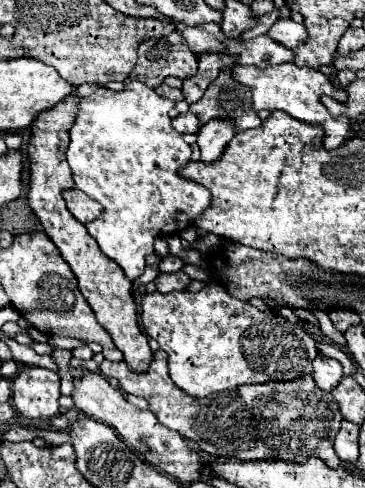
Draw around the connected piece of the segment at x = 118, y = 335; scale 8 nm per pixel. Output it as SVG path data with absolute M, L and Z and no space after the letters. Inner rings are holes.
M66 95L58 105L46 109L36 115L30 125L30 147L26 149L30 159L30 181L28 181L28 201L36 217L40 219L46 235L56 243L66 263L72 267L74 275L78 277L78 287L82 295L88 299L92 311L96 313L98 323L110 333L114 345L124 353L124 361L130 365L132 371L144 371L152 361L152 351L148 347L148 337L140 333L136 305L132 299L132 281L124 277L120 265L116 265L110 257L106 257L100 247L96 245L94 237L86 233L86 227L72 217L62 197L64 191L74 189L74 179L70 165L66 161L68 137L74 125L74 119L80 109L78 95Z

